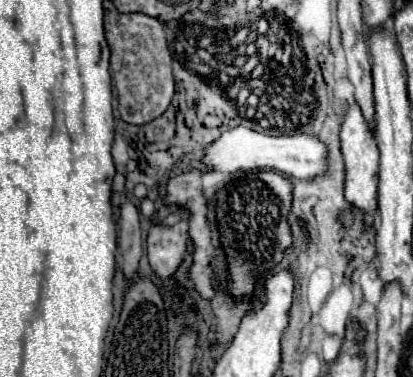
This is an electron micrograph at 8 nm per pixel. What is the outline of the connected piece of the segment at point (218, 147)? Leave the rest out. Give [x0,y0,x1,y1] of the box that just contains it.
[201,127,327,179]

